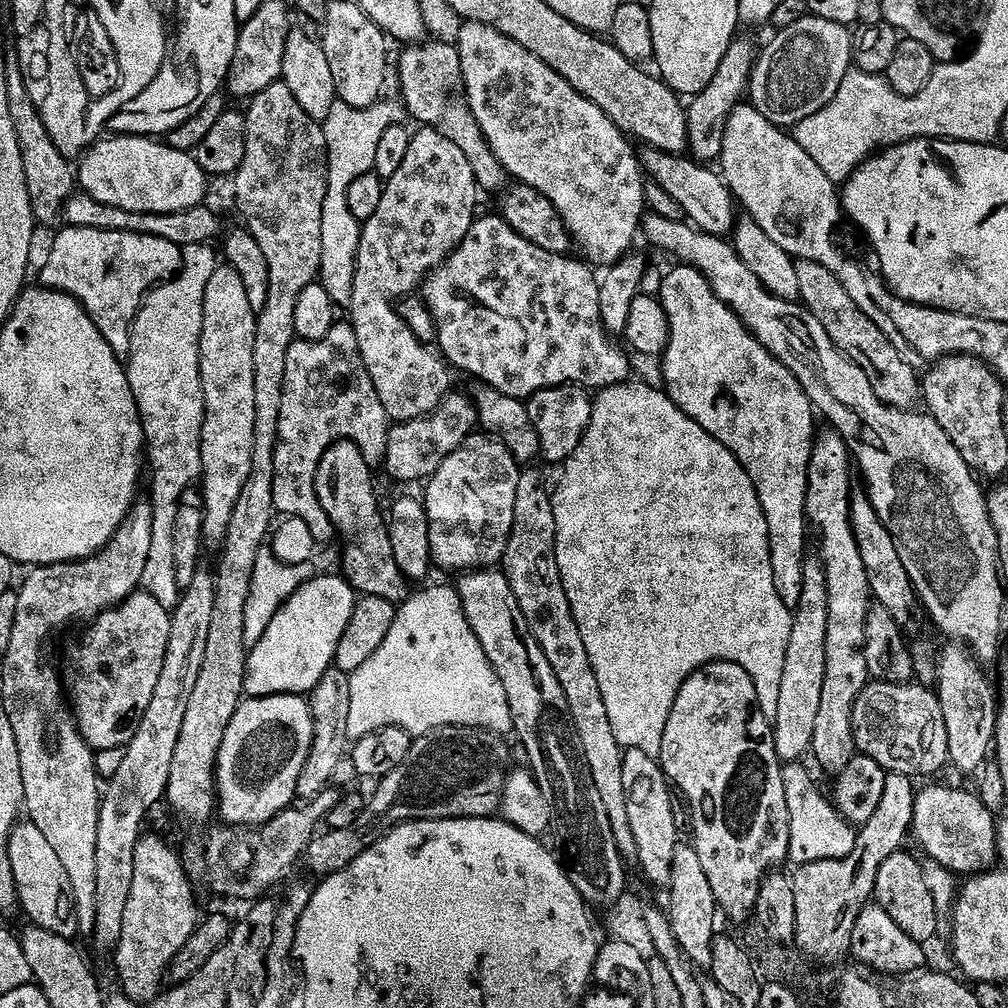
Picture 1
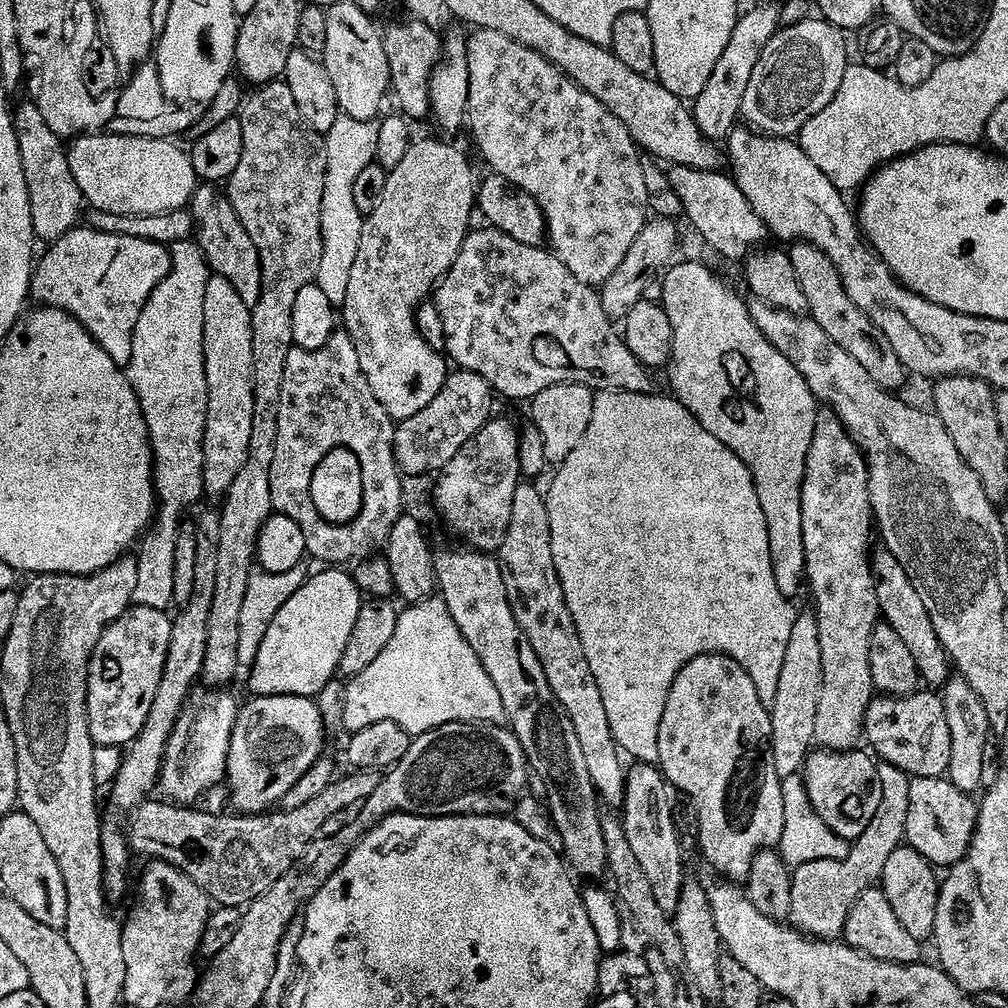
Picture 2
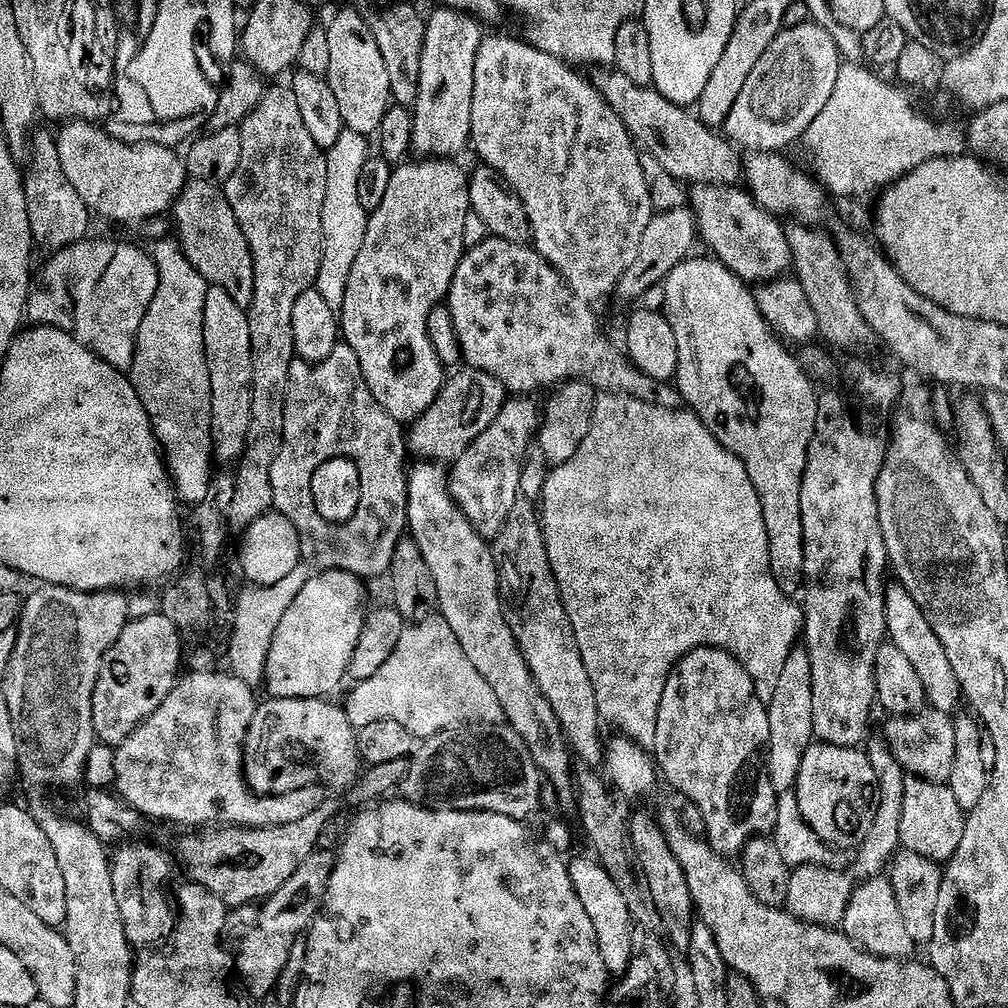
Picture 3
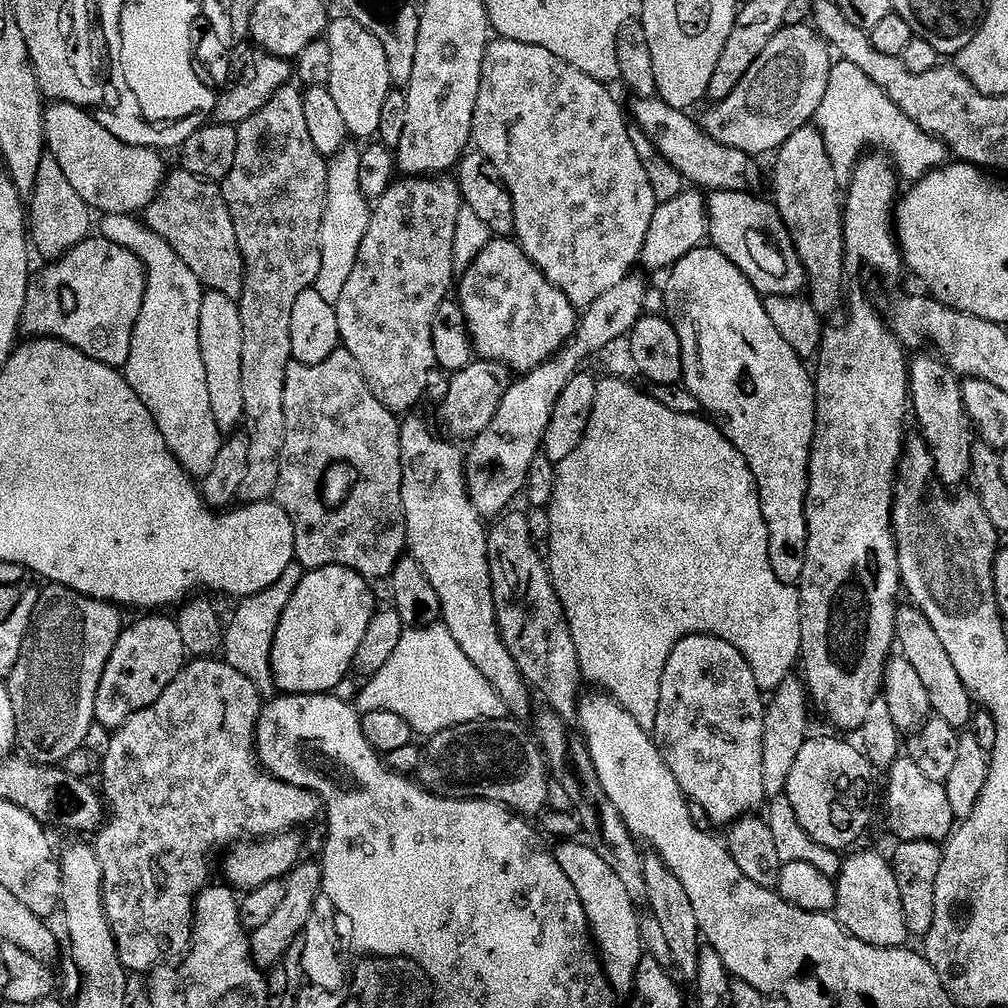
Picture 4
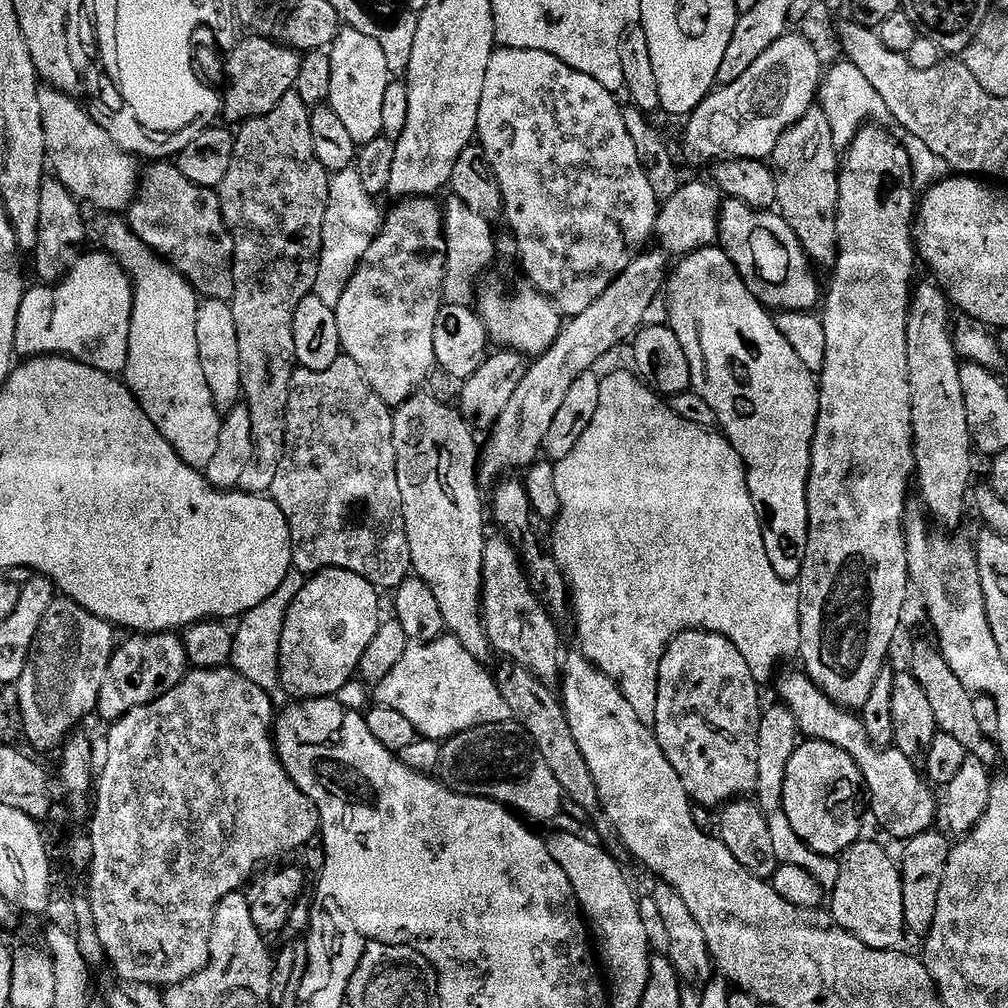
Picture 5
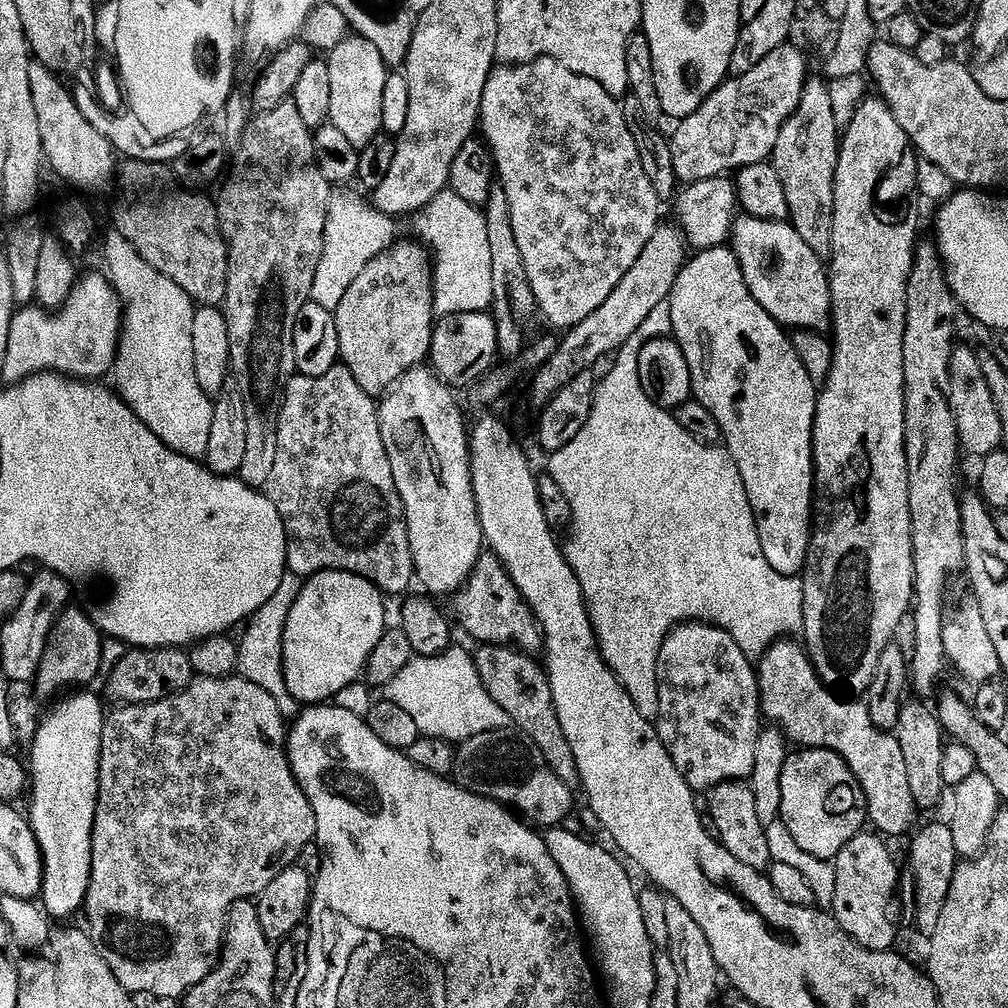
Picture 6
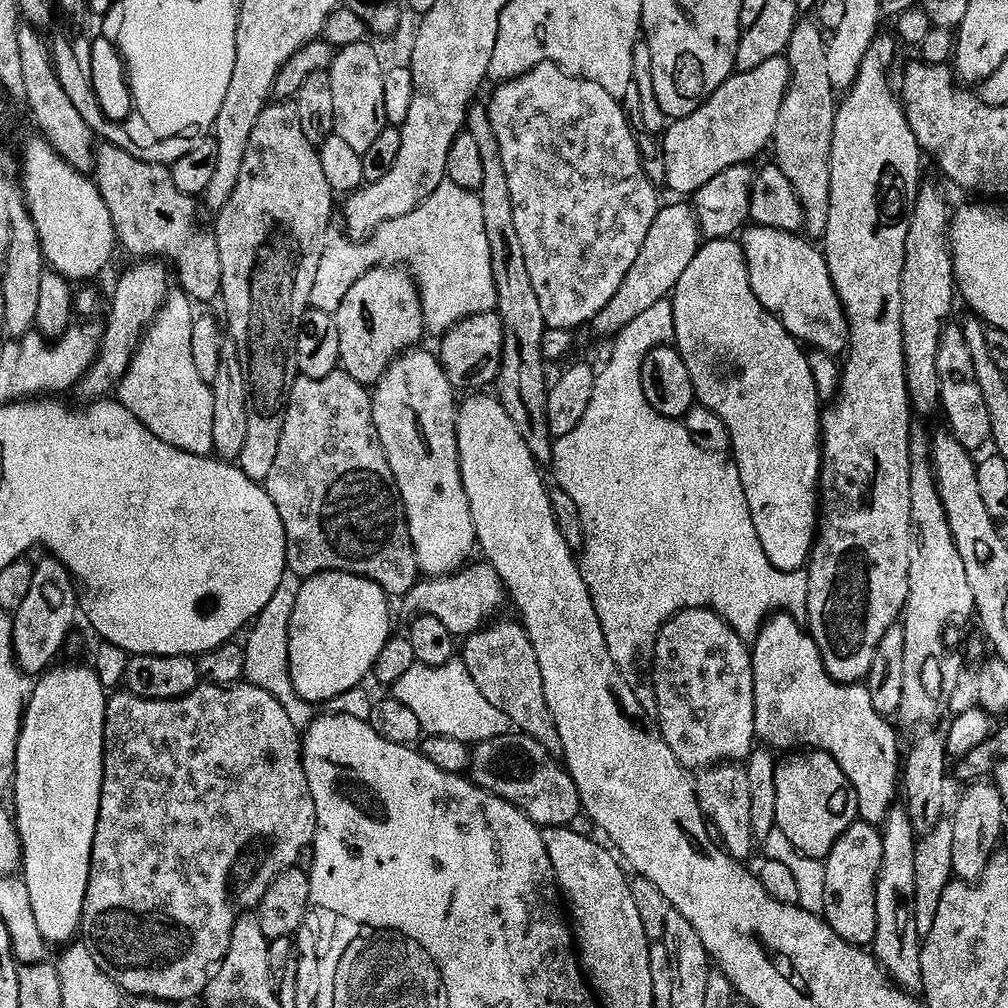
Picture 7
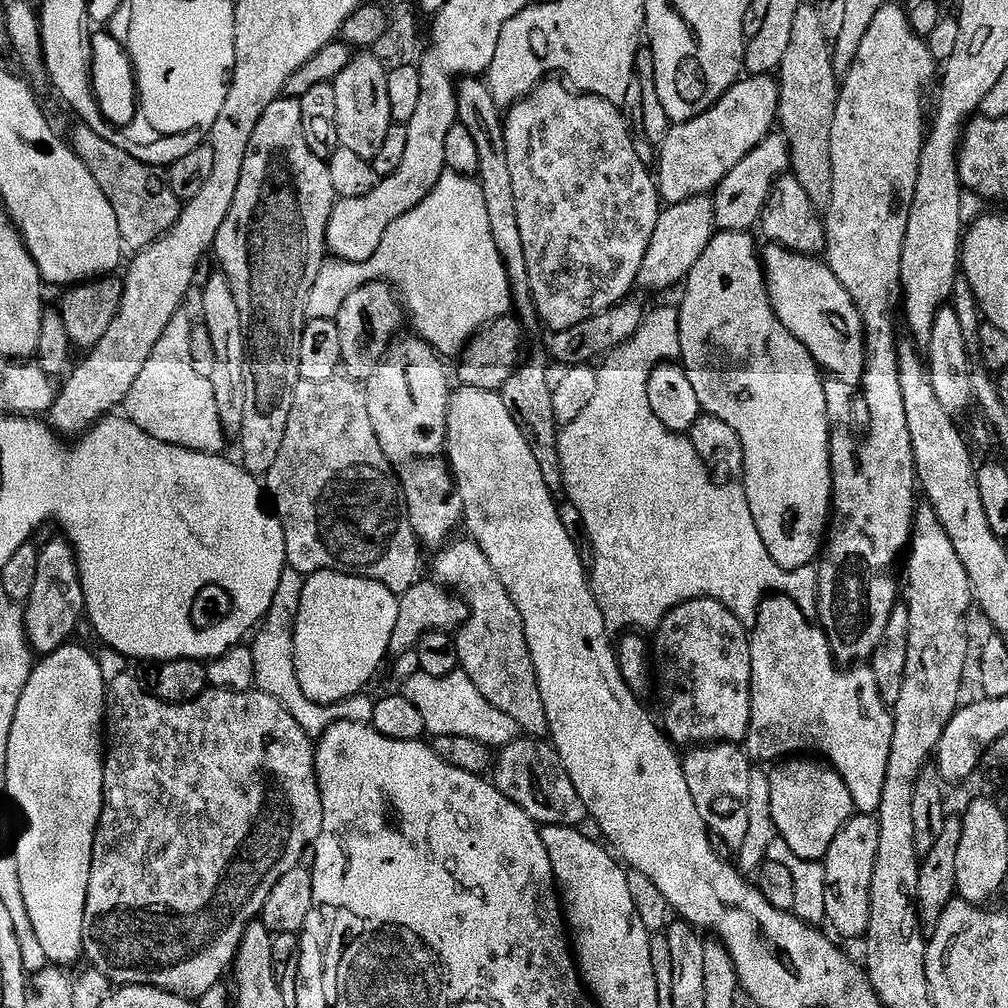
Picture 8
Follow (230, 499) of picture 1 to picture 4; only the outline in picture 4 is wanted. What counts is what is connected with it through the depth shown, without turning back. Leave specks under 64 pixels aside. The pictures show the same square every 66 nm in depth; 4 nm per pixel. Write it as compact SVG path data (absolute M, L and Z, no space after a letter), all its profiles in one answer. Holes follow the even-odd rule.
M205 291L198 322L198 342L202 350L202 362L206 366L206 386L210 386L210 407L214 409L214 422L218 422L221 433L235 433L244 423L242 314L239 303L226 298L226 294Z

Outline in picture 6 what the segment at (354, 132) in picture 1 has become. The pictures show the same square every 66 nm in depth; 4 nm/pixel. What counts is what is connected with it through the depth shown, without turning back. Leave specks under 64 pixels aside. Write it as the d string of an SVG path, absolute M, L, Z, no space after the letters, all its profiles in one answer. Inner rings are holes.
M348 186L335 189L328 203L326 214L326 234L324 235L324 249L322 262L318 262L318 274L314 274L314 286L310 297L311 303L322 306L326 311L335 313L336 307L346 298L346 290L366 270L366 266L378 254L391 248L398 239L396 233L397 221L385 212L377 210L375 203L363 200L359 191L351 192Z

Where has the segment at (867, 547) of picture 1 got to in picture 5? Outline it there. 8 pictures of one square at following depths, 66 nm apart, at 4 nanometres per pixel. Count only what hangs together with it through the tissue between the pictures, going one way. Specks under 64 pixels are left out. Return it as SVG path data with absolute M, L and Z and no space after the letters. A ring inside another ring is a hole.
M935 643L920 644L912 652L912 665L910 665L912 676L922 686L926 693L926 699L934 709L934 722L937 729L957 742L962 742L967 755L978 758L983 764L992 766L1000 760L1000 752L996 749L995 739L988 739L983 736L981 727L978 726L977 717L974 715L974 696L954 678L954 670L946 662L946 658L941 654L939 647Z

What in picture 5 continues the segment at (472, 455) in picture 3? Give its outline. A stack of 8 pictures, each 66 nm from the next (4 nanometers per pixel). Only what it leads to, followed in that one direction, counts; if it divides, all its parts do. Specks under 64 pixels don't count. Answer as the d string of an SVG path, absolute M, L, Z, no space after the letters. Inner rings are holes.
M645 250L636 256L623 274L606 286L602 298L582 310L582 314L571 317L561 327L554 346L529 363L526 378L522 378L506 410L502 410L487 433L488 441L485 444L483 441L478 465L481 485L487 486L499 472L512 474L515 468L524 470L529 464L537 463L542 456L546 434L554 422L554 414L558 414L570 386L574 386L574 381L582 378L584 372L590 372L602 354L614 346L629 343L645 327L646 309L656 296L661 295L670 275L669 257L663 251L655 251Z

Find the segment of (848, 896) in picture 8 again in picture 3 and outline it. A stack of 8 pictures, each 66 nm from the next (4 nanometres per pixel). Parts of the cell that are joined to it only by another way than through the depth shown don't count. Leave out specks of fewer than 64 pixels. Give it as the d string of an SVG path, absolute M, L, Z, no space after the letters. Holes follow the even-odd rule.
M884 874L857 883L846 906L842 931L864 951L887 960L907 960L918 948L906 931L902 913L898 910L898 898L894 898L892 881Z

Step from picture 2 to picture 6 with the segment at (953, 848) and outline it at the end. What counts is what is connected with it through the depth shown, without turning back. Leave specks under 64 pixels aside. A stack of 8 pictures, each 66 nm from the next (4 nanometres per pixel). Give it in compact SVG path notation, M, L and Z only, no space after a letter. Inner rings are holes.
M792 638L777 640L758 661L761 713L793 745L825 748L842 757L862 786L871 827L885 838L907 837L917 827L918 809L914 794L910 794L910 782L906 782L906 762L895 735L874 726L867 703L859 704L859 699L845 698L829 688L816 673L807 651L796 643Z

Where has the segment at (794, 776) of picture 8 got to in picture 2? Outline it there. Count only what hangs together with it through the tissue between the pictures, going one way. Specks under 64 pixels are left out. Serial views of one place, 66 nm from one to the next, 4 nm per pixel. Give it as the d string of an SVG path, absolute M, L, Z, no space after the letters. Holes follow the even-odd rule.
M813 751L802 769L802 775L814 810L822 822L834 830L834 834L849 842L866 834L866 826L874 822L874 814L878 814L878 806L882 802L882 778L878 778L878 764L867 751Z

